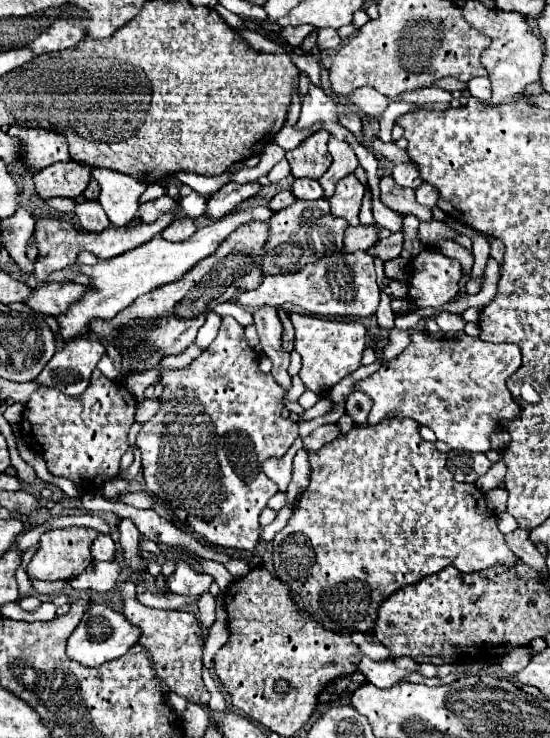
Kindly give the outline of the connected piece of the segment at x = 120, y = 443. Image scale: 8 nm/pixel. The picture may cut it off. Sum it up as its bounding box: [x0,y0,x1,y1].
[20,370,136,492]

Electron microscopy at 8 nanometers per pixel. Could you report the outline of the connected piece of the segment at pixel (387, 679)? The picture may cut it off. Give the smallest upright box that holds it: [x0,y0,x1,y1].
[358,652,408,688]

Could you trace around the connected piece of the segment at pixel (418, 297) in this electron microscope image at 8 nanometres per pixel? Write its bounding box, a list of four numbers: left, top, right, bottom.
[408,248,462,308]

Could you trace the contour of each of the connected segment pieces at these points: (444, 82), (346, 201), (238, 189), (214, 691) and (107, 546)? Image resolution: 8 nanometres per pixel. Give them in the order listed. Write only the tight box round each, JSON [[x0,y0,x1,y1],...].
[[436,78,468,92],[330,174,364,226],[206,182,260,220],[202,668,226,712],[92,534,116,560]]

